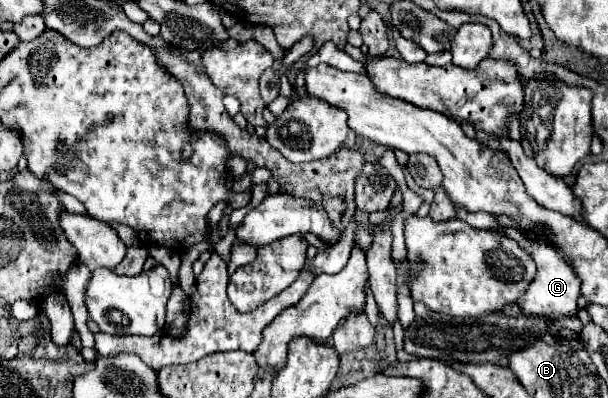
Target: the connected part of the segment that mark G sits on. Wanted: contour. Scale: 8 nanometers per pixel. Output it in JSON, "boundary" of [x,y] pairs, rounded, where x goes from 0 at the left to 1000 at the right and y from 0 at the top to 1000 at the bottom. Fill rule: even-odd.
{"boundary":[[[750,518],[750,528],[753,528],[750,538],[753,538],[757,553],[770,558],[780,573],[813,578],[813,583],[822,583],[826,593],[842,598],[845,608],[852,608],[878,648],[882,693],[872,709],[872,719],[865,724],[859,754],[852,754],[852,769],[862,779],[862,789],[868,789],[868,794],[898,794],[898,799],[924,799],[924,794],[944,789],[951,779],[947,759],[951,759],[951,744],[954,744],[954,704],[908,618],[901,618],[898,608],[888,608],[888,603],[868,603],[868,593],[862,583],[855,583],[845,568],[832,568],[832,563],[816,558],[816,548],[806,543],[803,533],[766,533],[763,523],[753,523],[753,518]]]}

